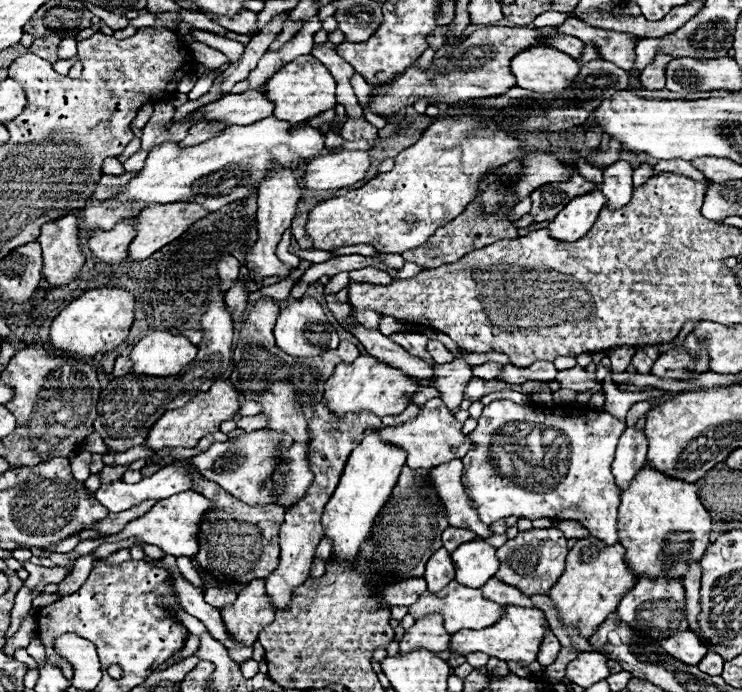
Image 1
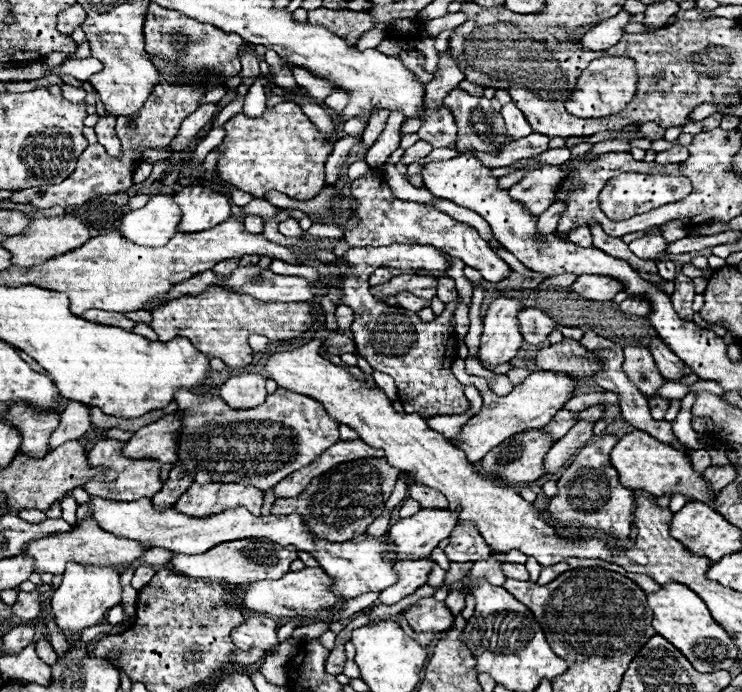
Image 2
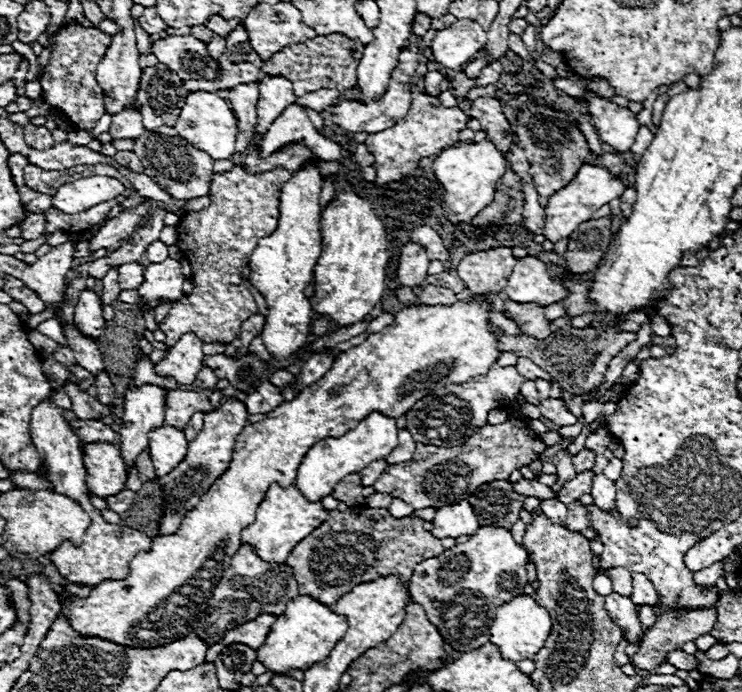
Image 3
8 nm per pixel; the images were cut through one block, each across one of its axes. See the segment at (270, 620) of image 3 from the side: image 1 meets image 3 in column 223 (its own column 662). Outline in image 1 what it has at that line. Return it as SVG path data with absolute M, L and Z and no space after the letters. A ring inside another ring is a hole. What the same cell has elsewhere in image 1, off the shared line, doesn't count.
M690 630L670 636L670 638L662 638L660 646L664 648L666 654L670 654L672 658L676 658L688 666L698 666L698 662L708 652L708 646L702 644L700 638L696 634L692 634Z

